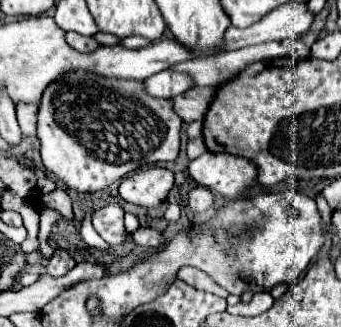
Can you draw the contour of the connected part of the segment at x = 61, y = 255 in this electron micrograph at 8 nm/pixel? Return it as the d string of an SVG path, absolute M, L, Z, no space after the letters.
M61 248L55 249L54 256L50 258L50 262L46 266L46 274L58 278L58 276L64 276L66 272L70 272L74 266L76 266L76 262L74 262L74 258L66 250Z

